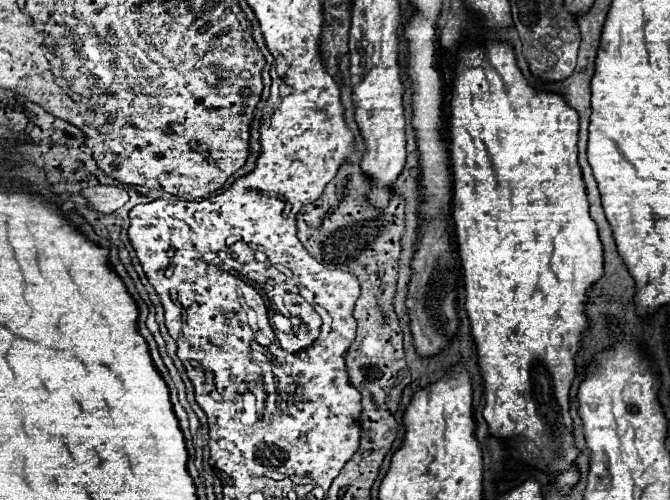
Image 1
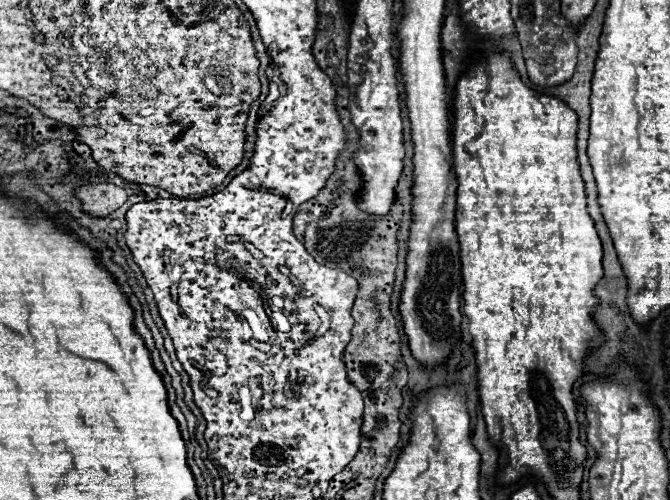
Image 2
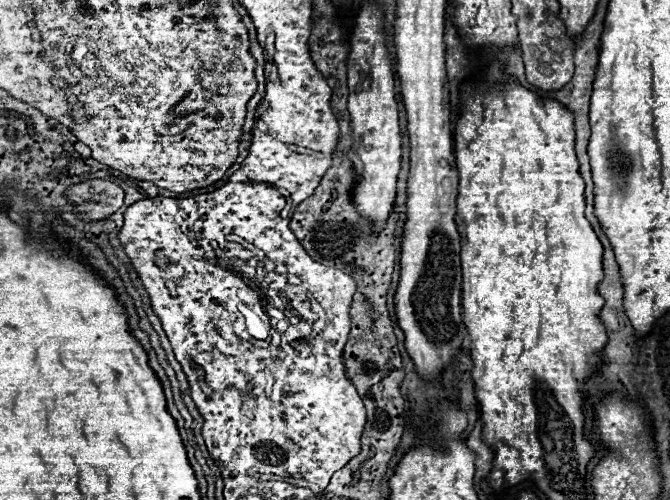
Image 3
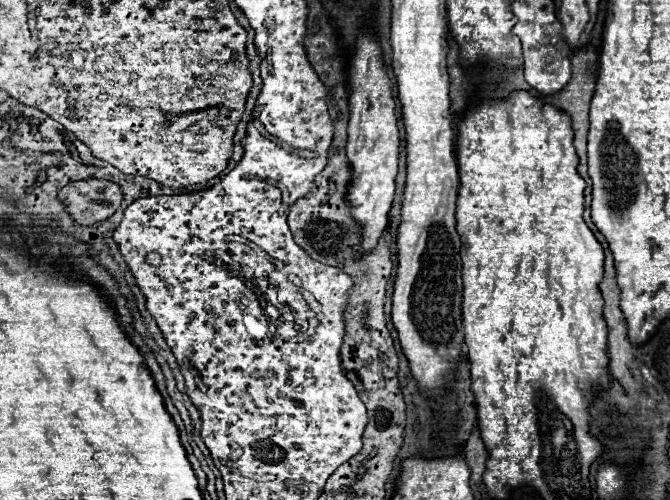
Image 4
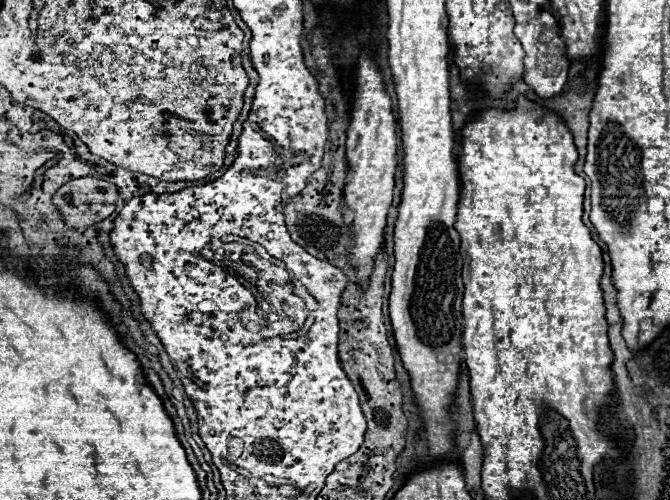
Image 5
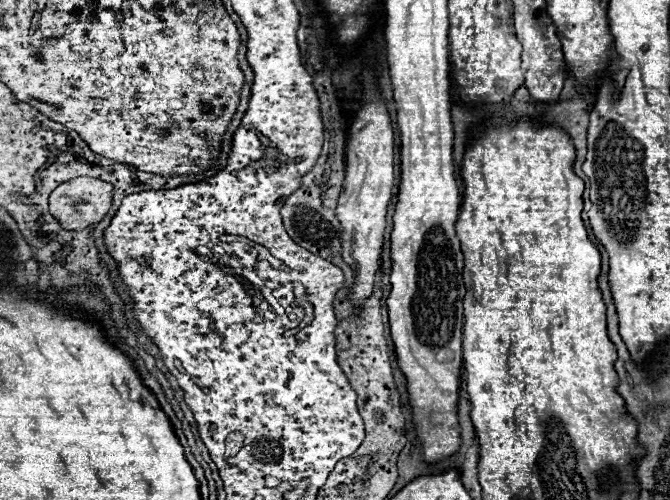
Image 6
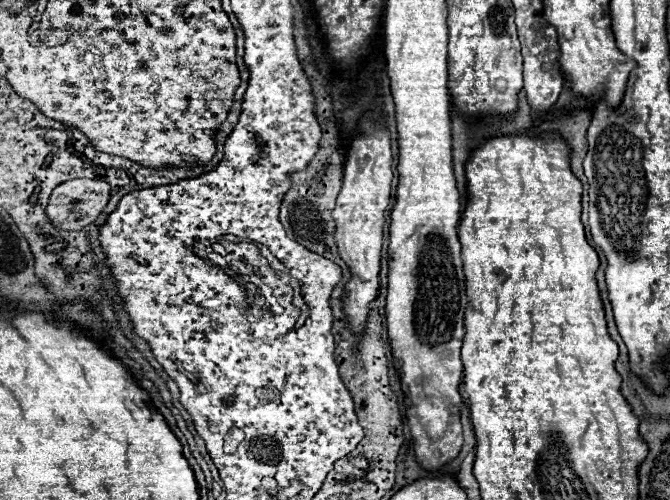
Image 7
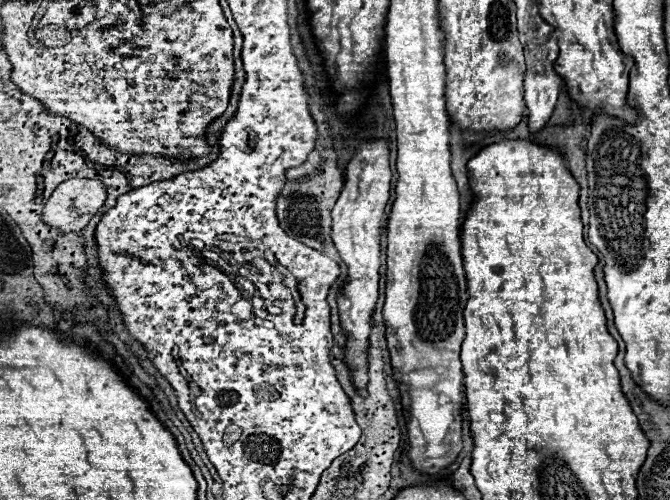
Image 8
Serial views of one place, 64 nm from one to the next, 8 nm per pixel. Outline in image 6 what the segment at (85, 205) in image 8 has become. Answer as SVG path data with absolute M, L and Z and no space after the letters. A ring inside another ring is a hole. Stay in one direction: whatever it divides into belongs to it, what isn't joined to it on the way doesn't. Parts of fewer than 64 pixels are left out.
M88 176L72 178L50 194L50 214L66 230L84 230L110 210L114 186Z

